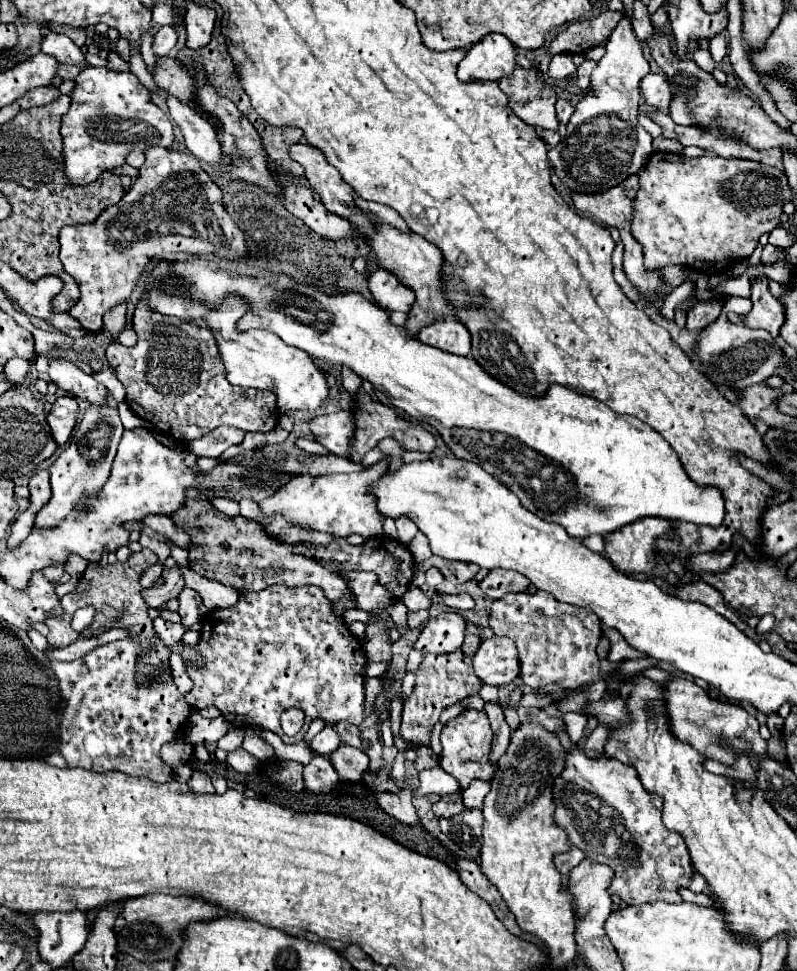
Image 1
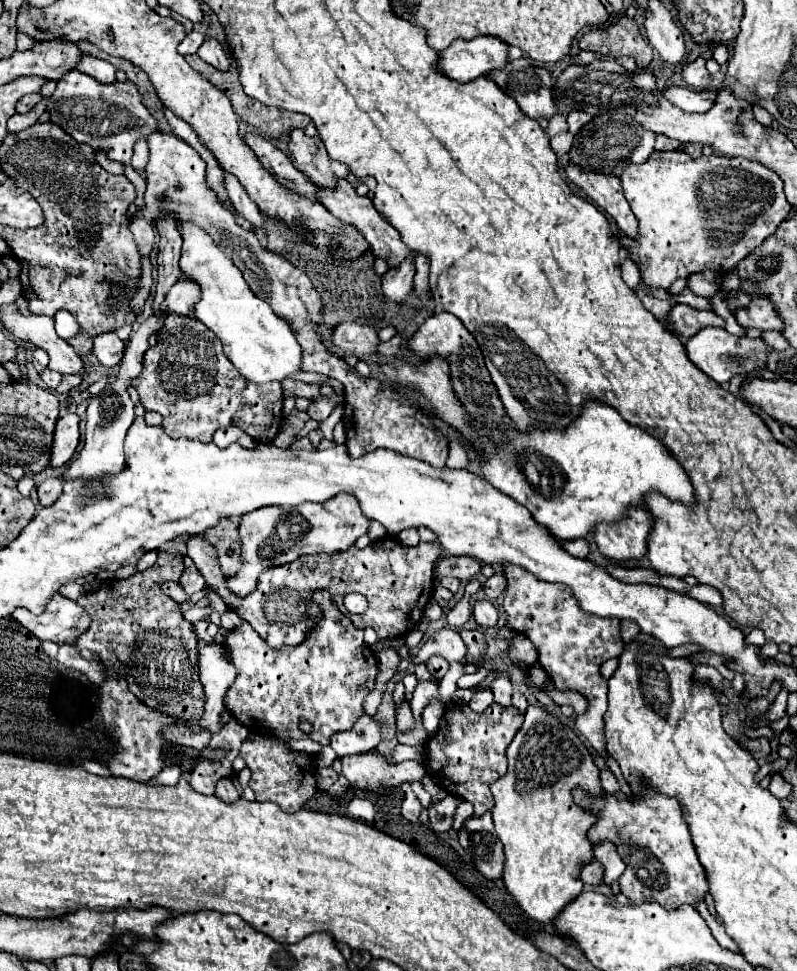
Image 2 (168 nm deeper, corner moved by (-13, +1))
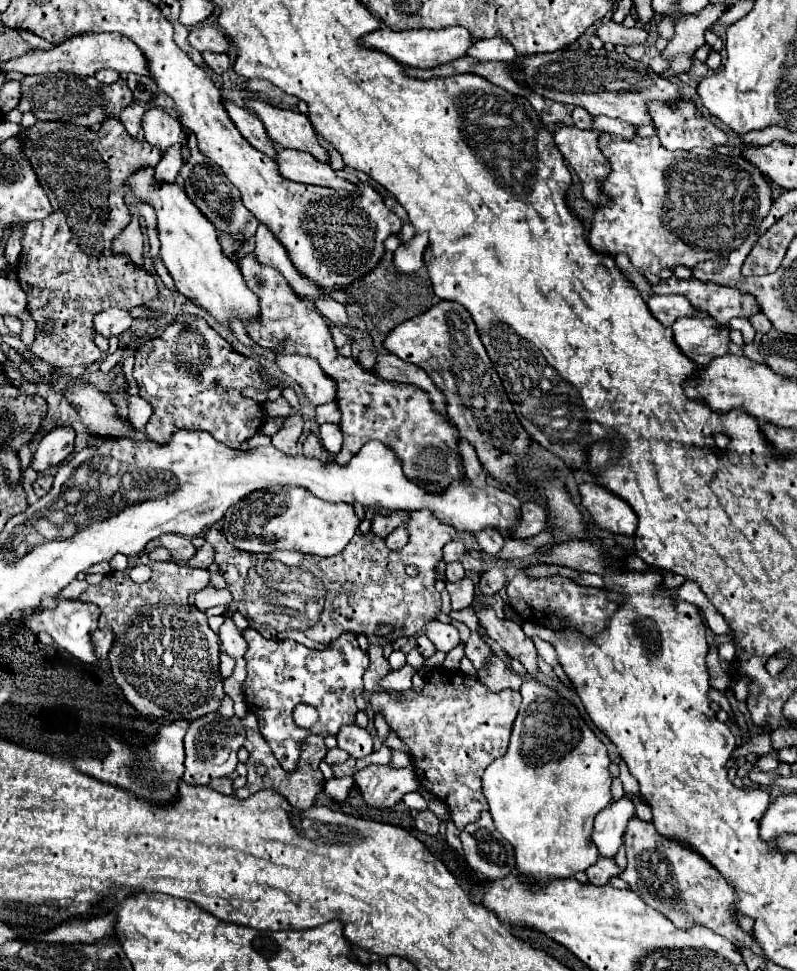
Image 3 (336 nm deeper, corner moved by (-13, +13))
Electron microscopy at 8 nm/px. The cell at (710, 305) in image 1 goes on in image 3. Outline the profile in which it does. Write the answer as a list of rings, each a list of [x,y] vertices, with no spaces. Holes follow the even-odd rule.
[[[674,294],[674,296],[650,296],[648,300],[648,308],[650,312],[664,324],[664,326],[672,326],[674,320],[684,318],[684,316],[698,316],[700,310],[694,310],[694,306],[690,306],[690,302],[686,302],[686,298]]]

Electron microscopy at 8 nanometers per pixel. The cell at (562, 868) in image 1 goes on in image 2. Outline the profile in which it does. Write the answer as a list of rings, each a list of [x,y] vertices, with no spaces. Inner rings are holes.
[[[590,862],[590,864],[586,864],[584,868],[582,868],[582,882],[584,884],[590,884],[590,886],[598,886],[598,884],[602,884],[602,874],[604,874],[604,870],[602,870],[602,864],[600,862]]]

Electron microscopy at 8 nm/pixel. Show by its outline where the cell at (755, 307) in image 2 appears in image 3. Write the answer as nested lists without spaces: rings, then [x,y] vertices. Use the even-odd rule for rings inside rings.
[[[672,276],[652,286],[654,294],[682,294],[692,306],[710,314],[718,324],[728,324],[732,318],[750,318],[760,312],[760,306],[752,294],[742,294],[740,290],[706,284],[700,280],[680,280]]]

